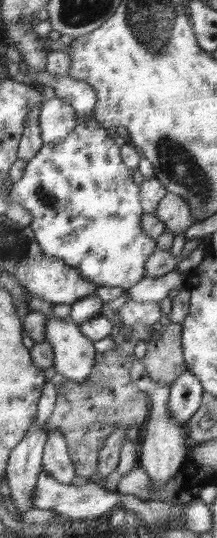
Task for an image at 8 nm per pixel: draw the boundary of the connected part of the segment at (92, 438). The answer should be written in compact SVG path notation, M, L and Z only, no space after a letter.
M118 347L99 352L96 365L92 366L92 373L84 384L76 384L65 378L57 390L54 410L46 421L46 430L60 431L64 435L70 460L80 476L90 479L97 472L99 452L114 429L142 424L148 410L151 410L150 395L135 387L130 377L132 364L133 358Z

